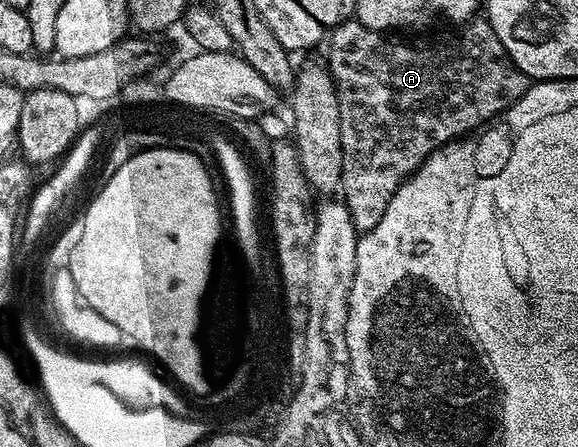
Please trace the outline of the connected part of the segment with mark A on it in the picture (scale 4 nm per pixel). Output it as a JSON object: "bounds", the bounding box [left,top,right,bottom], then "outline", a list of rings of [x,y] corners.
{"bounds":[328,18,528,234],"outline":[[[346,18],[329,37],[328,67],[338,91],[340,142],[343,143],[340,196],[352,214],[354,229],[360,234],[370,232],[384,218],[384,210],[388,210],[388,202],[392,202],[396,190],[432,153],[445,144],[477,133],[507,112],[527,90],[528,78],[512,62],[489,20],[471,18],[457,30],[451,40],[435,48],[430,44],[417,48],[414,44],[389,40],[389,35],[369,29],[358,19]]]}

